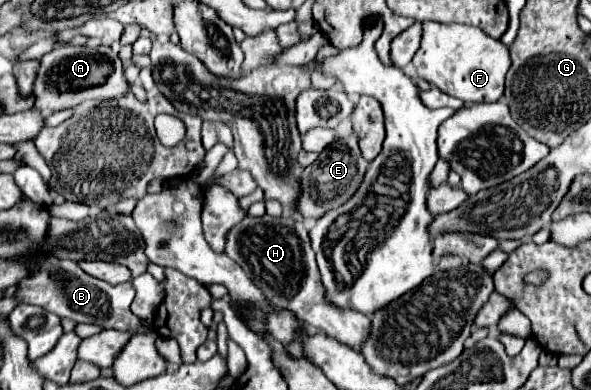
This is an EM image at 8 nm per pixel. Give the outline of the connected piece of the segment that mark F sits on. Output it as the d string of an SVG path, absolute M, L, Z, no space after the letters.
M424 22L422 46L414 56L418 76L440 88L444 94L468 102L496 102L504 92L504 78L510 68L508 48L474 26Z

